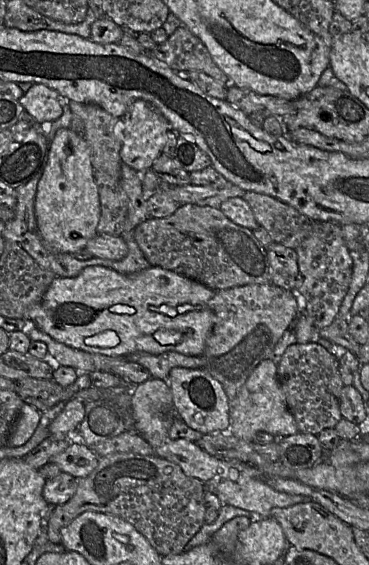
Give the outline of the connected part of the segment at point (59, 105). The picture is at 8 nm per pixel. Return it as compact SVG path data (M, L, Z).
M35 83L20 98L24 110L39 123L51 123L63 113L64 99L60 94L41 83Z

